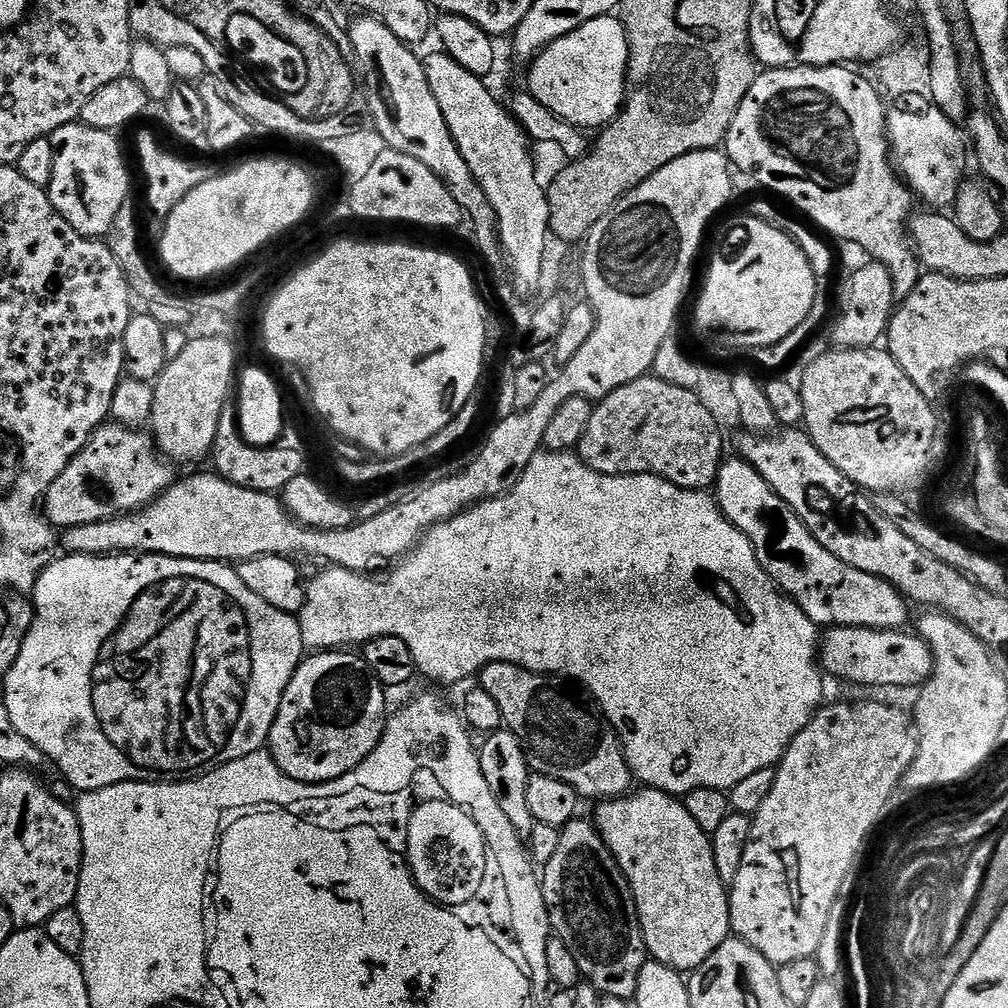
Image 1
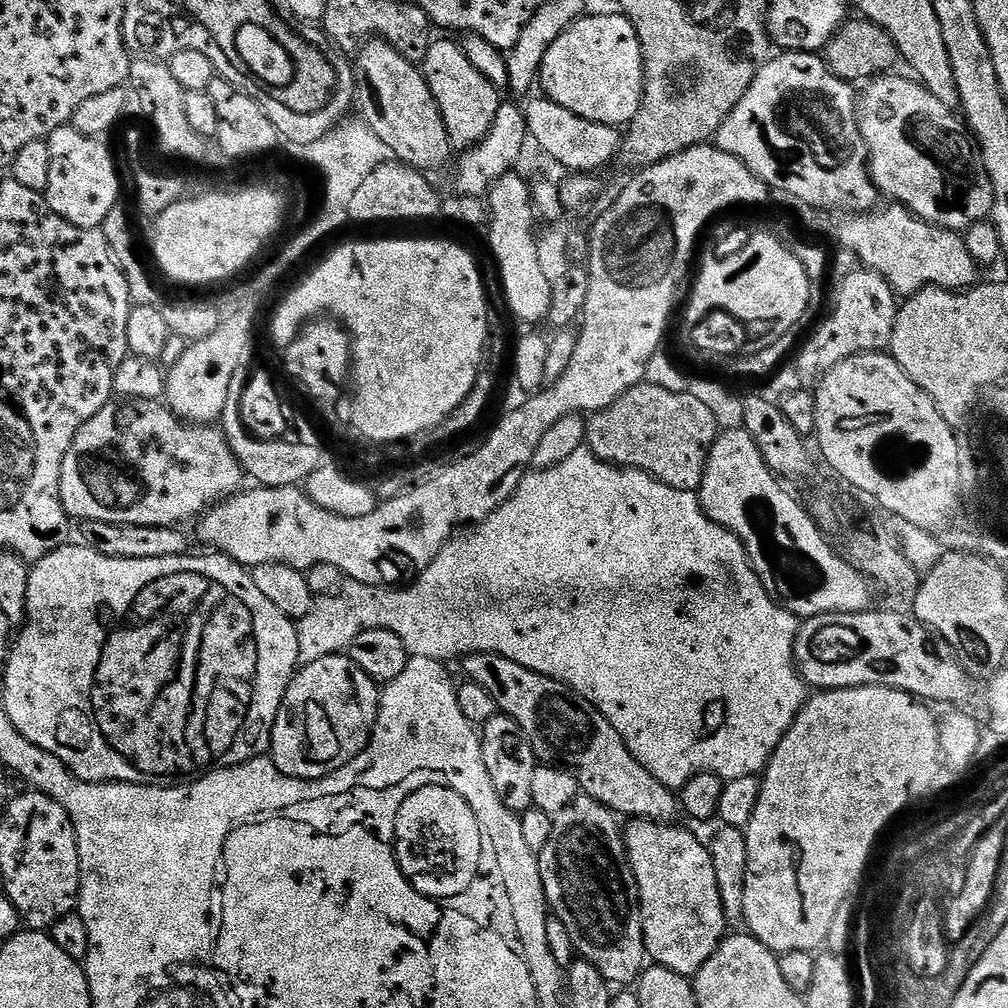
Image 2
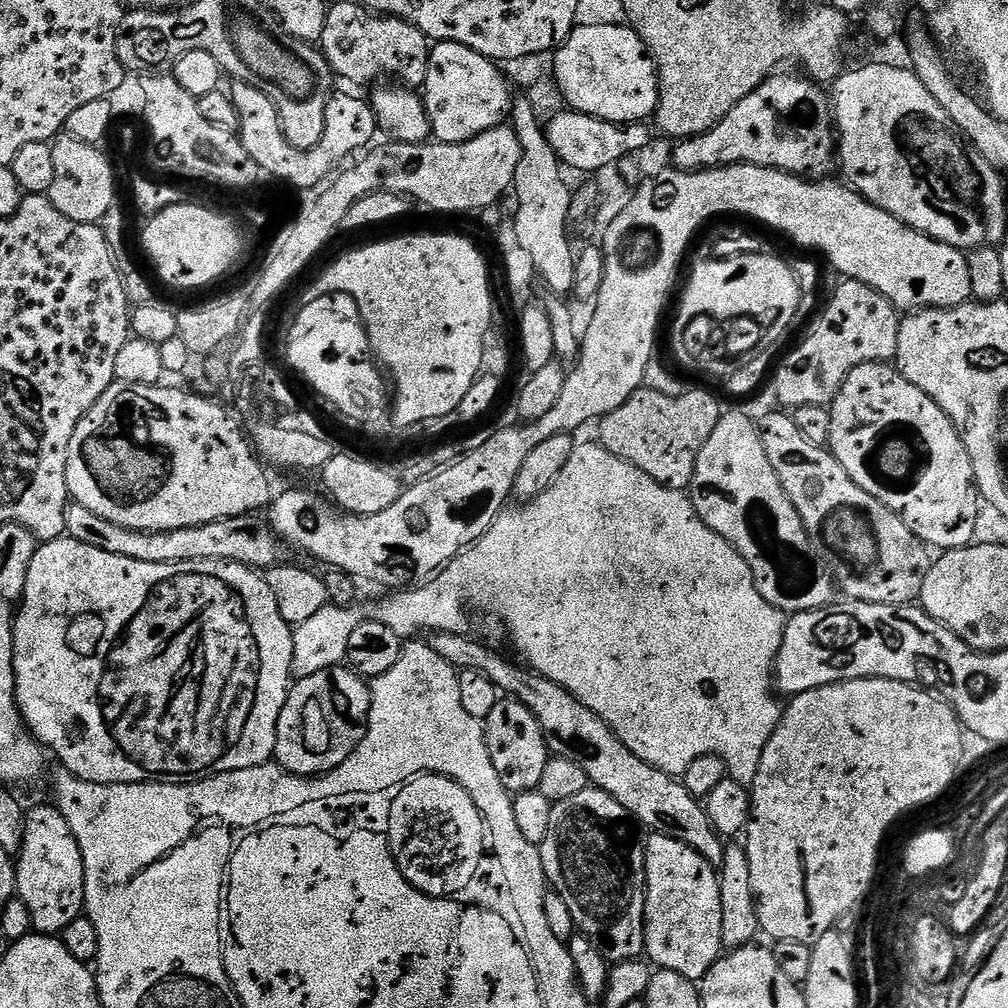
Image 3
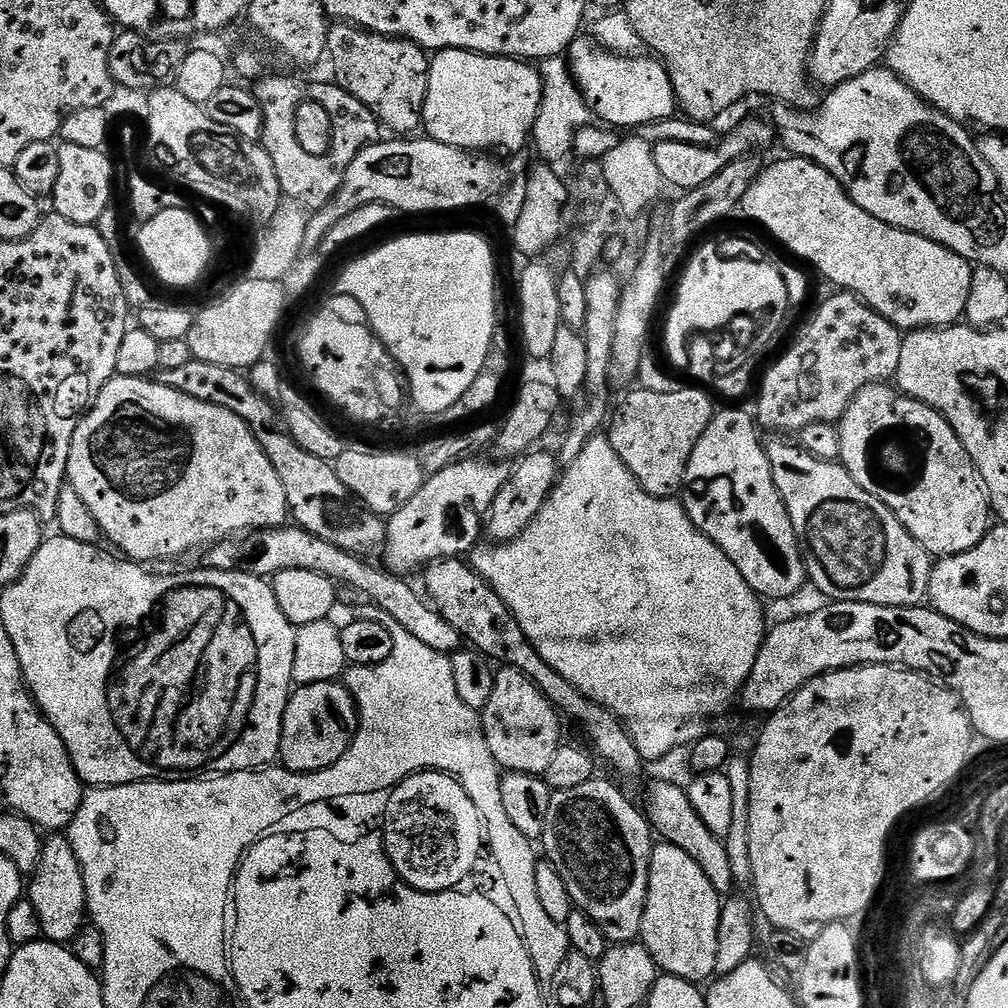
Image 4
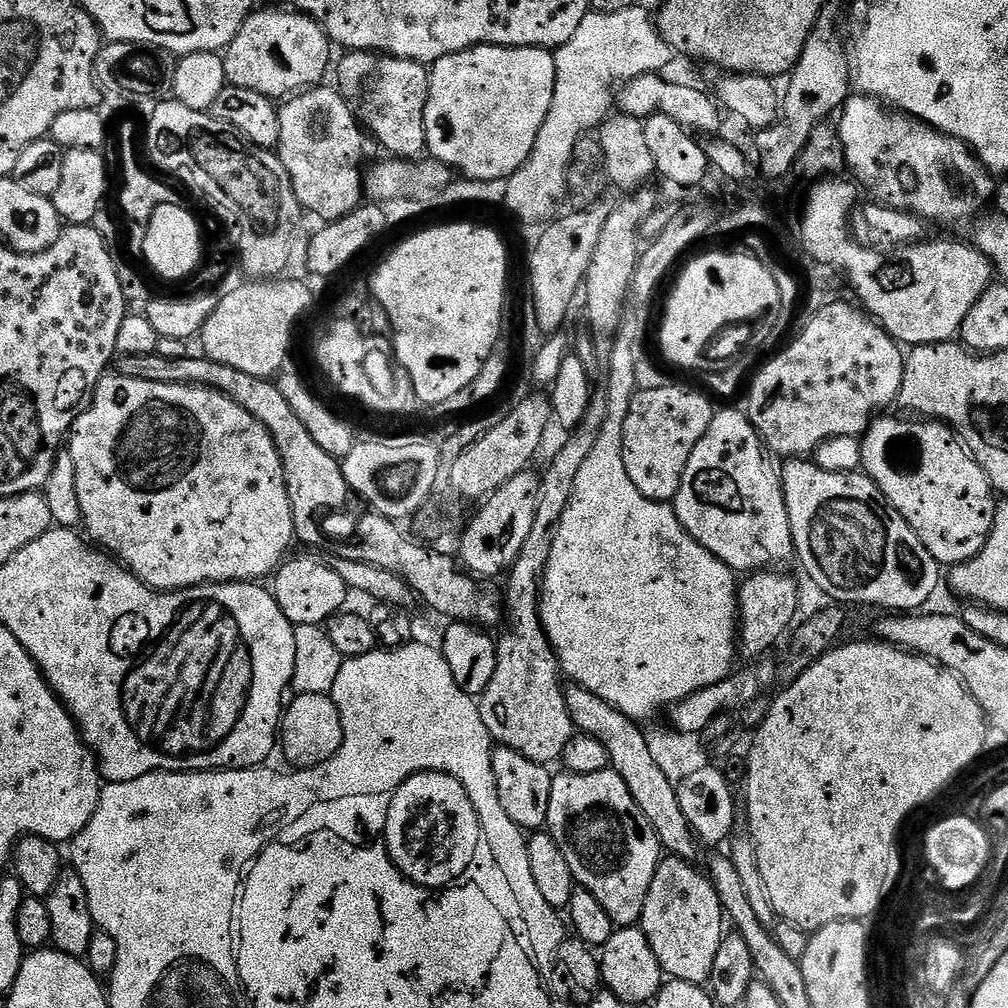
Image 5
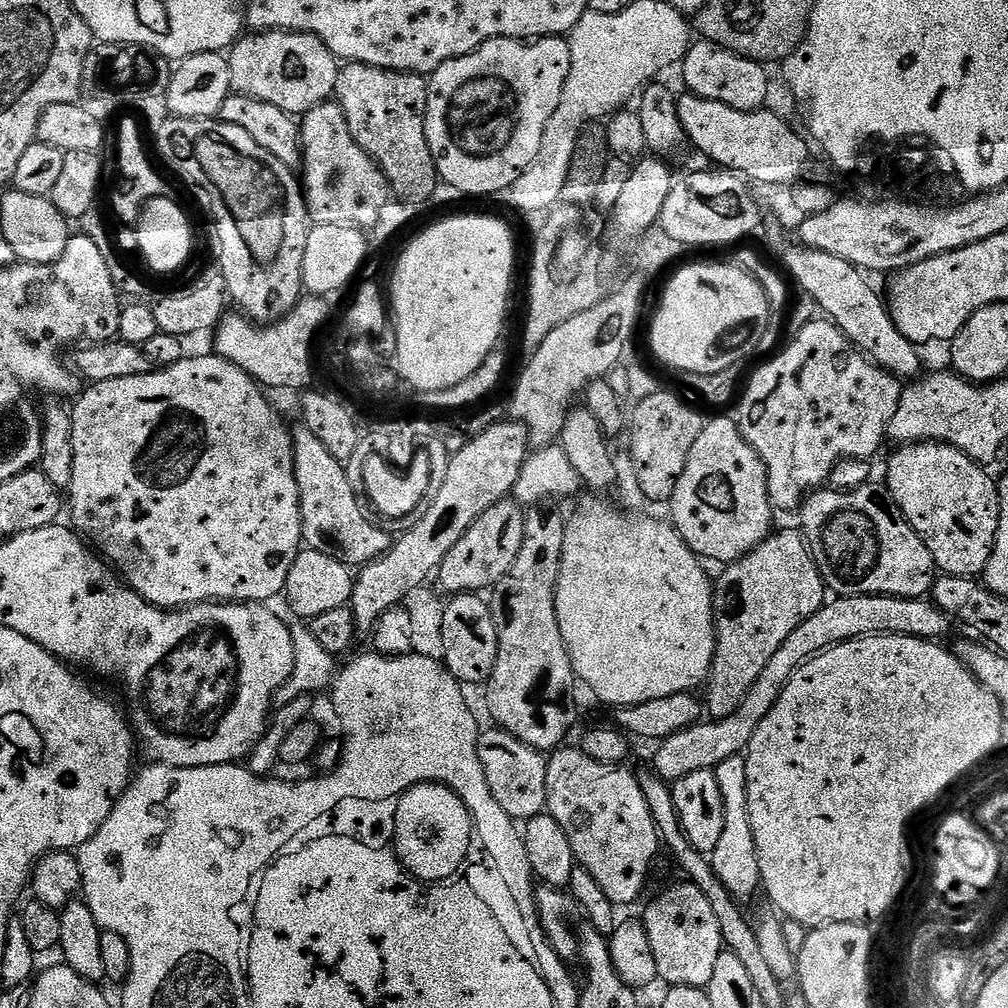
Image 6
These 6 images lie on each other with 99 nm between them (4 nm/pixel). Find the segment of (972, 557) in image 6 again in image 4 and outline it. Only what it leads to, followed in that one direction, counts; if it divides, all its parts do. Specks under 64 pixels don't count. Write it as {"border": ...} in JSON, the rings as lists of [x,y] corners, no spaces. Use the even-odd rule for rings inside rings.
{"border":[[[885,382],[871,384],[861,390],[850,402],[838,427],[842,442],[839,463],[852,475],[854,482],[862,486],[862,490],[874,494],[874,498],[890,506],[902,526],[914,534],[929,554],[936,558],[962,554],[982,542],[990,530],[988,519],[994,516],[988,490],[970,454],[944,415]]]}

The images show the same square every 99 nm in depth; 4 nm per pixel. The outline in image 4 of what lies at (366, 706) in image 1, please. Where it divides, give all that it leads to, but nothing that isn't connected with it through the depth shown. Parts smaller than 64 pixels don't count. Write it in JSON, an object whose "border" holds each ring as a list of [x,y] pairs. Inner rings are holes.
{"border":[[[327,680],[297,687],[288,698],[282,722],[279,763],[289,772],[317,772],[329,768],[346,754],[357,723],[356,702],[343,683]]]}

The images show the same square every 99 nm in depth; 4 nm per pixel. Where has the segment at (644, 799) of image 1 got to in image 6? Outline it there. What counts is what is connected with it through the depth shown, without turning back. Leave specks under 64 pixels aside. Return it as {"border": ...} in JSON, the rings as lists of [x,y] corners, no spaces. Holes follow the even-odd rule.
{"border":[[[683,883],[666,889],[657,900],[650,901],[648,909],[642,913],[642,919],[650,938],[650,950],[654,950],[654,963],[658,965],[659,979],[665,980],[665,985],[677,988],[707,989],[710,977],[714,974],[714,962],[718,962],[718,954],[725,951],[722,930],[710,902],[706,902],[706,894],[702,894],[696,884]]]}

